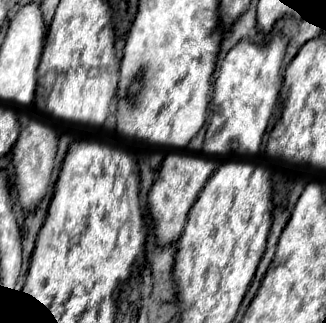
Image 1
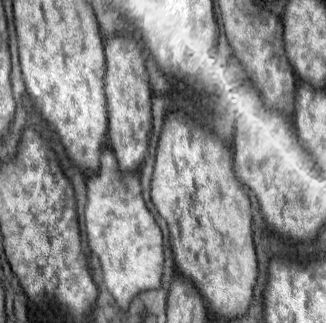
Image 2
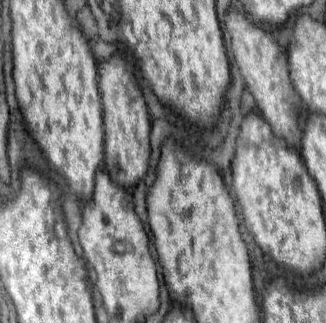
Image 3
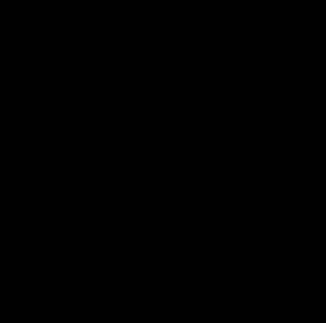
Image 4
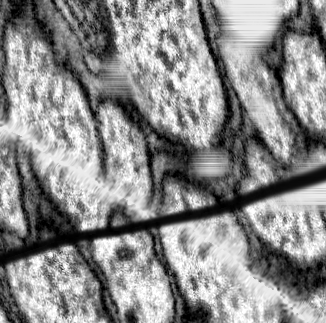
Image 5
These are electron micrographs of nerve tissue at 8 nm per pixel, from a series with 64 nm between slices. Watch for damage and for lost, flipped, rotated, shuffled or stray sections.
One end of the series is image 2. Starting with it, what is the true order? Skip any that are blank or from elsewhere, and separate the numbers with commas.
2, 3, 5, 1

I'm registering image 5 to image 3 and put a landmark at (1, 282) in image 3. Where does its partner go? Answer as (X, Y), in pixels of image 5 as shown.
(17, 306)

